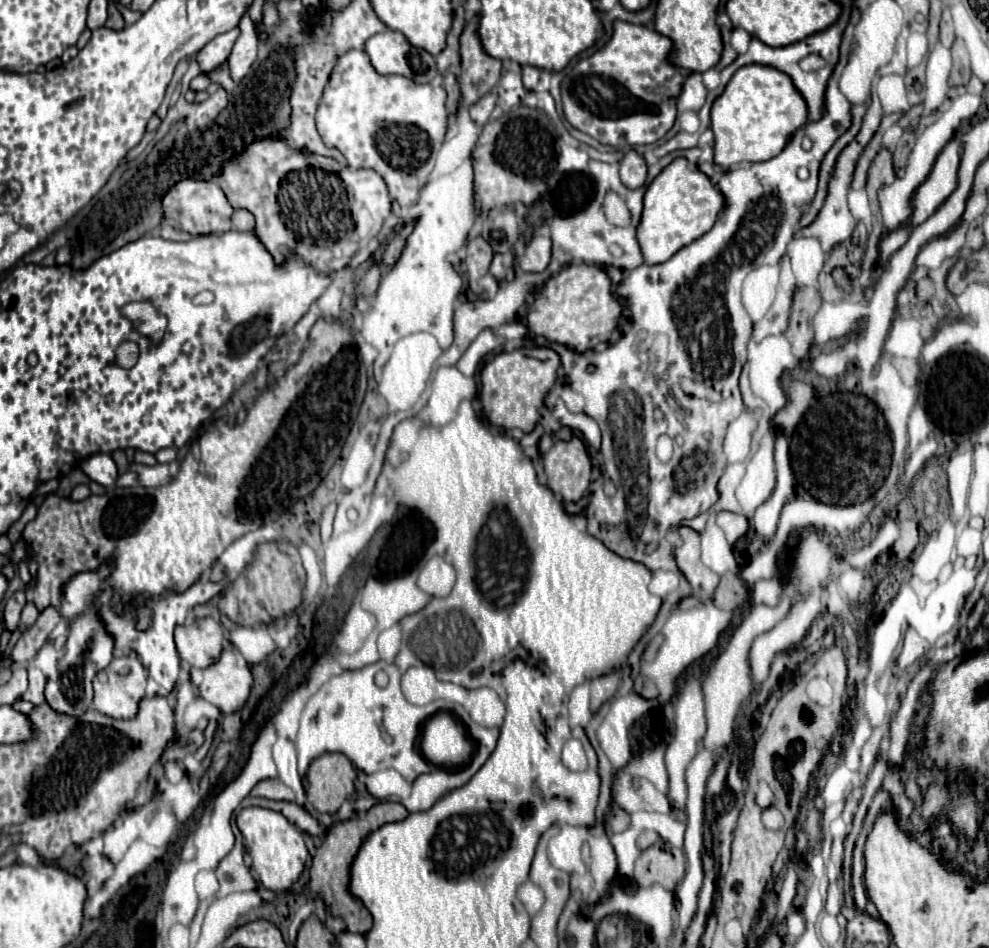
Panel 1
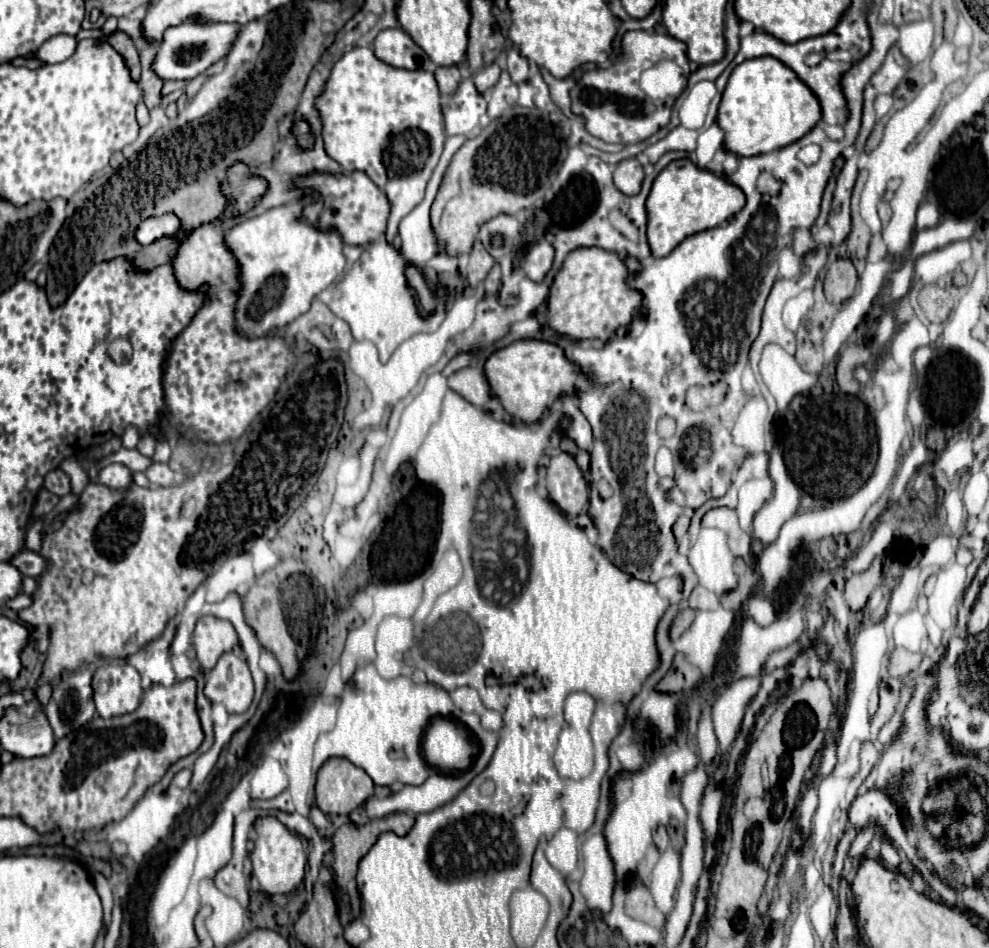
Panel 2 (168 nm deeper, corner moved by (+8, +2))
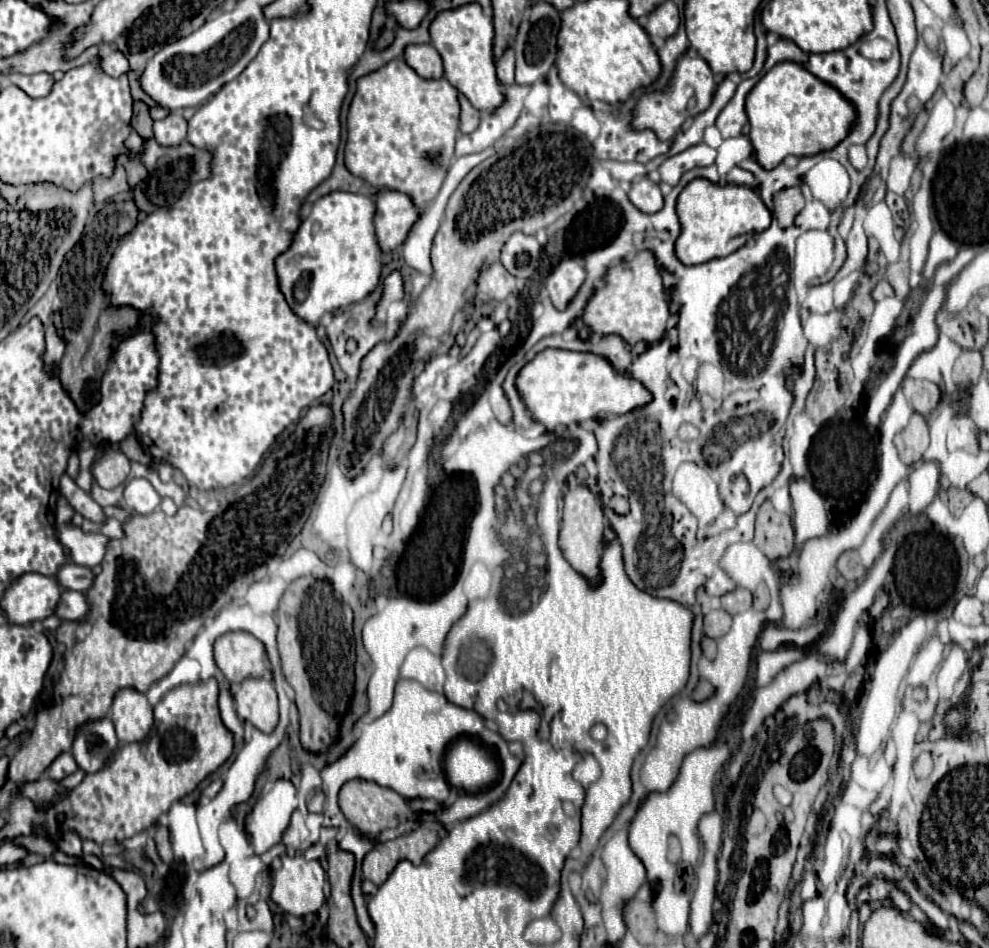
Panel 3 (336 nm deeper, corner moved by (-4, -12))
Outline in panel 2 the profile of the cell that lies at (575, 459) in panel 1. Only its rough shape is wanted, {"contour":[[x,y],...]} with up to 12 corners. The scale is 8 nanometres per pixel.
{"contour":[[566,452],[550,456],[546,490],[560,510],[578,516],[588,484]]}

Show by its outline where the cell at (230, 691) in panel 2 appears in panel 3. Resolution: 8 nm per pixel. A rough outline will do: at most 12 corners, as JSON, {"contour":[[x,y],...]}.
{"contour":[[248,678],[234,694],[236,712],[270,734],[278,696],[266,678]]}

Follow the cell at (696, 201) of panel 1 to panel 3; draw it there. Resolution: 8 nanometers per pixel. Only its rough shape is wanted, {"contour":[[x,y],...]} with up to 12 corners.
{"contour":[[692,180],[676,256],[702,264],[772,224],[754,188]]}

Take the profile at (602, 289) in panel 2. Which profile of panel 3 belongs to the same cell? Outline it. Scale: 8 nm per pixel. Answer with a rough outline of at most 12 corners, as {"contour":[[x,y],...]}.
{"contour":[[654,254],[608,272],[584,324],[630,346],[666,332],[670,306]]}

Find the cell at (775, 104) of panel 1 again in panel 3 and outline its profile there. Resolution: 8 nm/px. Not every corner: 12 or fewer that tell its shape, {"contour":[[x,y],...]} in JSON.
{"contour":[[788,60],[746,112],[766,170],[836,148],[858,118],[842,92]]}

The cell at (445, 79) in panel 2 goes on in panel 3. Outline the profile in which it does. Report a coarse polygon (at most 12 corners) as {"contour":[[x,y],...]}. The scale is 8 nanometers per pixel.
{"contour":[[464,96],[462,132],[470,134],[478,128],[482,114]]}

